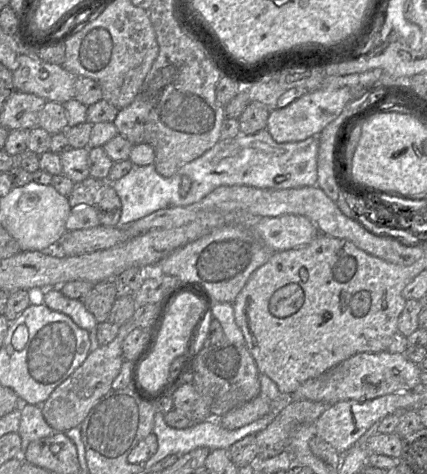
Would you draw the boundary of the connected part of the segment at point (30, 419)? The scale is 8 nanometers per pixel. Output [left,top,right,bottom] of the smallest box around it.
[18,403,55,455]

